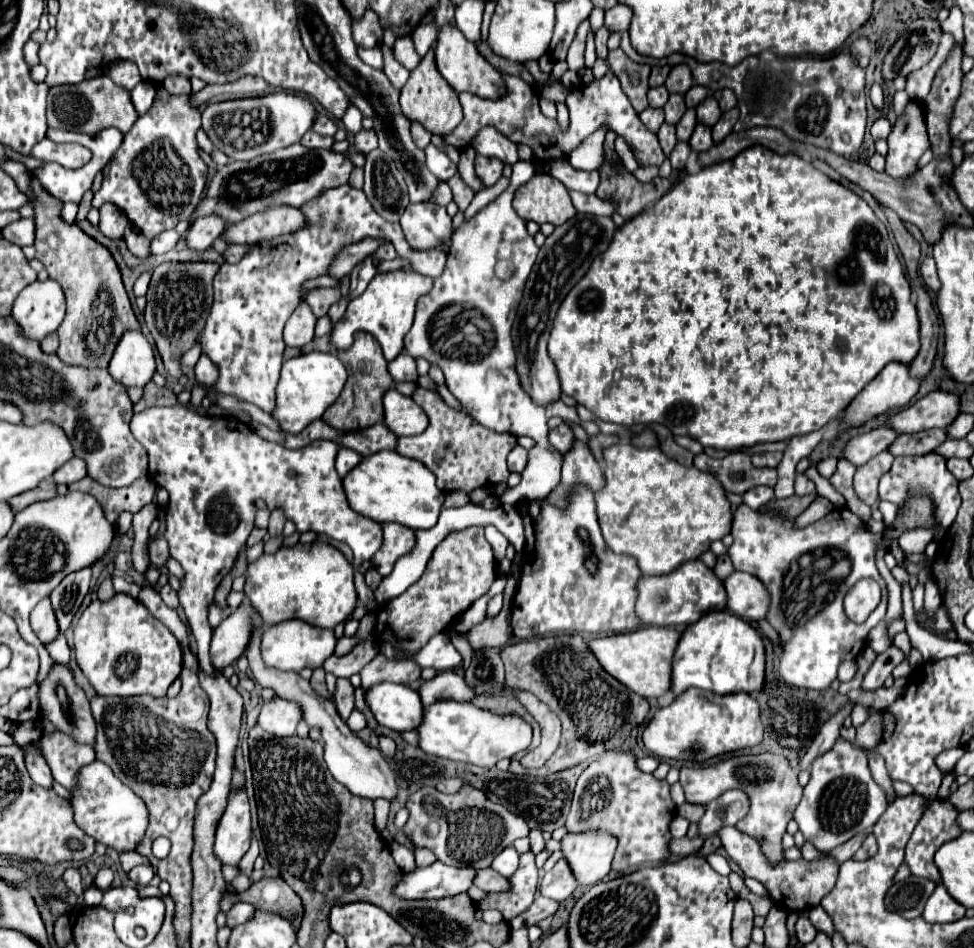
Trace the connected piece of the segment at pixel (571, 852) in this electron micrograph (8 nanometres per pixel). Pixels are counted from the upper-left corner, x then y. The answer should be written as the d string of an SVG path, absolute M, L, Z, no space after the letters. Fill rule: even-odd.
M601 832L567 834L561 840L563 858L569 862L577 884L587 888L601 882L611 872L611 860L617 848L617 840Z

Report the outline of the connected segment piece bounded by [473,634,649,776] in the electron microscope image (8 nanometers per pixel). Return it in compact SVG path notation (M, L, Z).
M559 634L545 636L535 640L525 640L517 644L505 646L501 652L501 660L505 664L505 688L501 696L483 694L473 700L475 706L485 710L495 710L501 714L519 714L525 720L527 708L515 698L515 690L527 690L535 694L541 702L545 702L563 722L561 744L555 754L545 762L545 766L537 770L527 770L519 764L525 751L519 752L511 760L511 772L515 774L533 774L533 776L549 776L559 770L573 768L591 756L593 744L601 746L601 752L619 750L623 744L623 736L629 736L635 726L639 726L649 714L649 702L631 692L627 686L617 682L595 658L589 650L587 638L581 634Z

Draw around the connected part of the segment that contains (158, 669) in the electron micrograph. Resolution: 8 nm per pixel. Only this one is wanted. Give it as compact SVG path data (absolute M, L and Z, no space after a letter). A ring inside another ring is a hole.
M115 594L111 600L101 602L93 600L81 614L79 622L73 628L73 650L77 666L89 678L91 686L101 696L139 696L149 694L161 698L167 694L167 688L181 674L181 646L177 638L155 620L149 610L135 598L127 594Z

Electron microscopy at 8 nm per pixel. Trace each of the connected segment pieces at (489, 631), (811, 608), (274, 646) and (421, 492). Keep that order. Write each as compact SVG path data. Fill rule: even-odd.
M509 573L506 580L501 612L483 620L481 624L477 624L475 628L471 628L465 634L469 638L469 644L471 644L473 650L477 650L477 648L503 648L509 642L509 638L513 636L513 632L511 632L511 612L520 577Z
M909 494L905 506L897 510L897 518L891 526L885 526L881 534L873 534L867 524L855 516L847 508L835 508L831 510L825 518L805 526L805 528L795 528L795 520L785 518L783 514L777 514L777 510L767 510L765 514L749 510L749 506L741 504L735 510L735 520L733 520L733 546L729 548L729 558L733 558L733 566L739 572L749 572L757 576L765 588L771 592L771 608L767 614L769 624L781 634L783 638L783 654L781 654L781 664L779 672L783 682L789 682L799 688L815 688L823 690L829 688L831 682L837 678L837 668L843 660L855 660L857 654L863 650L867 642L869 630L885 618L888 606L888 592L885 580L881 578L877 566L875 566L875 538L899 538L905 530L933 530L935 538L943 536L943 528L935 520L935 510L933 510L933 498L929 494ZM861 578L873 578L879 582L883 598L879 602L879 608L871 612L869 622L865 624L855 624L847 618L843 610L843 598L847 590Z
M293 620L293 622L281 622L265 630L261 640L261 654L267 666L273 666L277 670L299 672L303 668L323 666L323 662L333 654L335 644L337 644L337 638L333 630L321 630L317 626L309 626L305 622Z
M339 448L335 468L341 478L347 474L343 478L343 488L355 512L383 524L397 522L413 530L433 528L437 524L445 496L441 490L437 490L433 472L425 464L389 450L363 458L355 450Z

